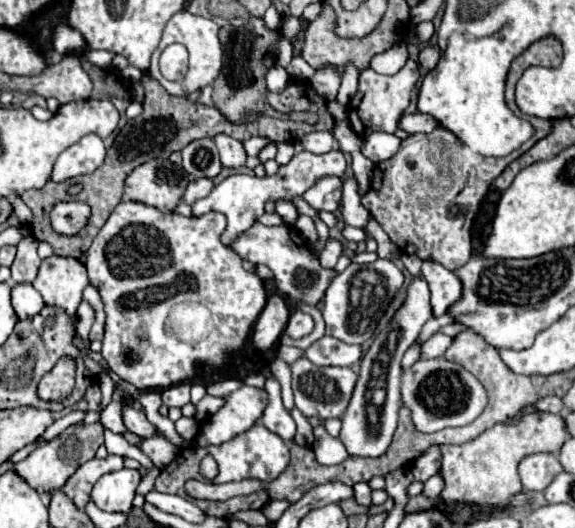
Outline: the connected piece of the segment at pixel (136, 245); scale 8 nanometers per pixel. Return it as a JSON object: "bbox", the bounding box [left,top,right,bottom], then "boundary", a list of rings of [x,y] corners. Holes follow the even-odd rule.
{"bbox":[85,202,267,392],"boundary":[[[121,202],[93,240],[87,252],[85,268],[89,272],[89,282],[103,298],[107,314],[101,354],[117,376],[125,378],[141,392],[161,392],[177,386],[183,380],[195,378],[201,368],[207,372],[221,368],[233,352],[245,346],[249,330],[267,302],[267,294],[263,282],[243,268],[241,258],[231,248],[221,244],[223,230],[225,216],[217,212],[209,212],[197,218],[181,216],[175,212],[163,214],[157,208],[145,206],[141,202]],[[179,302],[199,302],[211,312],[213,330],[207,338],[199,340],[197,346],[191,342],[181,342],[177,336],[171,336],[165,330],[169,310]],[[141,326],[145,326],[145,338],[135,336]]]}

